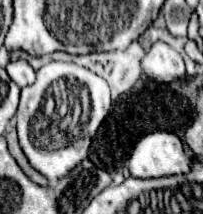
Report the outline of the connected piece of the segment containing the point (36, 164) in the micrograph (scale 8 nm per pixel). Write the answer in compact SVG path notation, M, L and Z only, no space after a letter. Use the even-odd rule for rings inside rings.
M49 62L37 70L37 80L31 86L21 88L21 102L17 108L17 132L19 144L29 158L29 164L41 172L49 182L55 182L69 174L89 152L91 140L111 110L107 82L71 62ZM65 82L65 88L59 84ZM57 94L57 106L45 110L45 100Z

